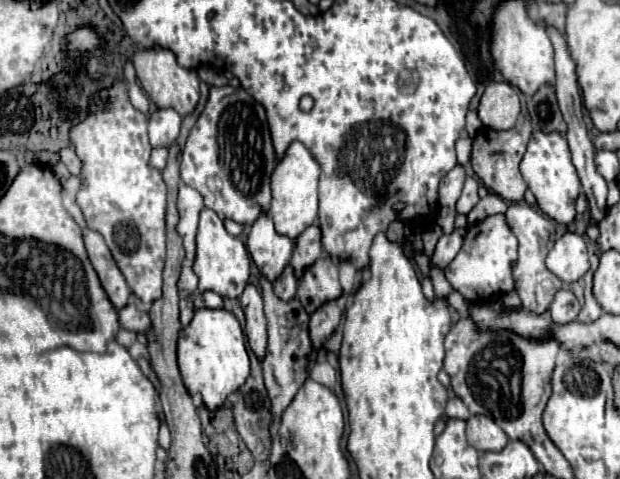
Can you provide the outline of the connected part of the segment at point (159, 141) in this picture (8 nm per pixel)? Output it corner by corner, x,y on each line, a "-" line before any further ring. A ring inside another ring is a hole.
157,109
149,117
149,141
153,147
169,147
181,127
181,115
175,109

